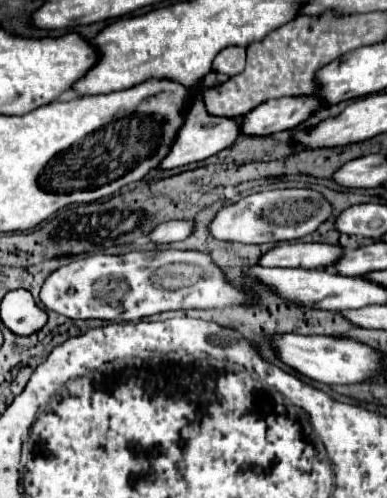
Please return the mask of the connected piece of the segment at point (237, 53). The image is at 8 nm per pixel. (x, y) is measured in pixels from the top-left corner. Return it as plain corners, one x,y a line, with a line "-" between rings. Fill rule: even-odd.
237,46
225,48
213,60
213,70
227,76
241,74
243,68
245,68
245,48
237,48

